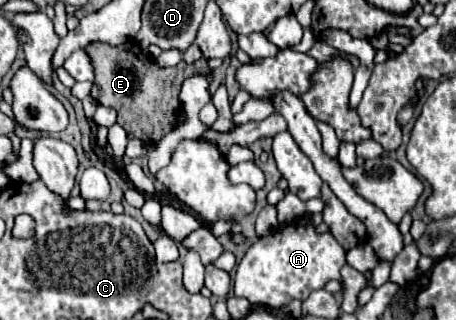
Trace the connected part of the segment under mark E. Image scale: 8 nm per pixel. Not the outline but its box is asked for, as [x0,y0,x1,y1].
[87,43,211,143]

